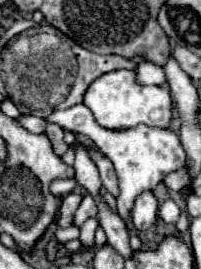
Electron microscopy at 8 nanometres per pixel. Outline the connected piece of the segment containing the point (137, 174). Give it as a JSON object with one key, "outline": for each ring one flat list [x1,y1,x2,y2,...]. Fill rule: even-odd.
{"outline":[[83,103,73,105,69,109,53,111,47,121,61,125,65,131,71,131,75,135,79,133,79,135,89,137,95,143,95,147,113,161,117,177,119,177,117,211,123,219,129,217,129,211,131,211,137,195,141,195,145,191,153,191,169,173,179,171,185,165,185,151,181,147,177,133,173,133,171,129,151,129,147,125,139,125,135,129,109,131,109,129,103,129,95,121,93,113]]}

